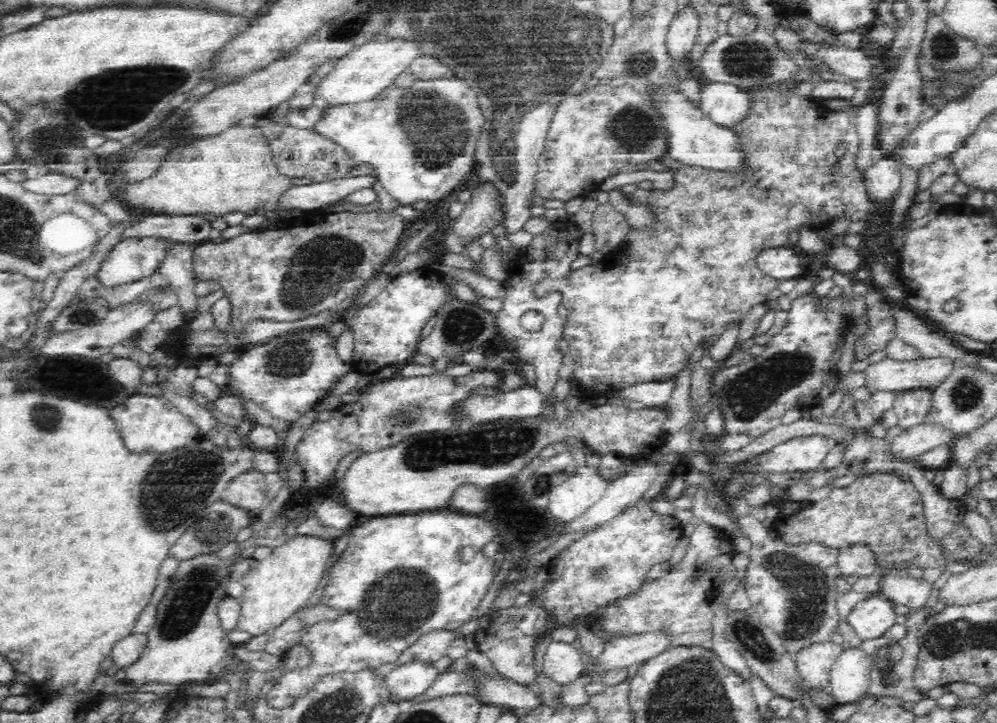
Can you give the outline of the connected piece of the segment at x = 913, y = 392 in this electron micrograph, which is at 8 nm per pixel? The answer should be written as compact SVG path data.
M907 389L905 393L896 392L894 409L902 429L927 421L930 404L929 389Z

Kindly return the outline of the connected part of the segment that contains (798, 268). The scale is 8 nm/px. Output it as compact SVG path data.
M795 247L766 249L757 256L757 266L764 275L774 279L799 278L803 272L802 261Z

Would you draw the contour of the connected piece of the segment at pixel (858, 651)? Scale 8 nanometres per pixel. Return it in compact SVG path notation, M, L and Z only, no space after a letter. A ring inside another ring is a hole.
M860 647L843 649L830 669L824 688L840 703L854 703L866 695L871 663Z

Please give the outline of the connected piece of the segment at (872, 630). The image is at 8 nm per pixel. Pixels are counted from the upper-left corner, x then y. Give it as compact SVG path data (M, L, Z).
M868 595L856 602L844 618L862 641L881 636L892 624L895 624L894 619L893 603L875 595Z

